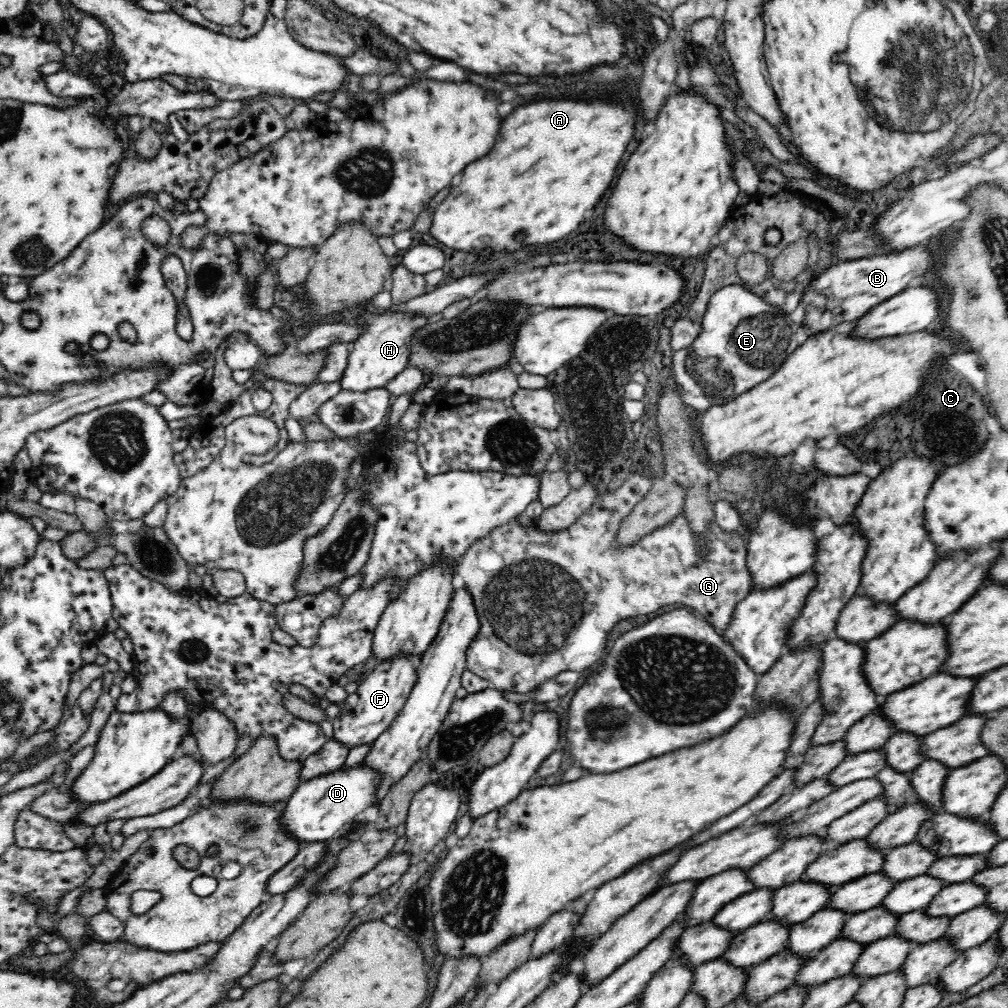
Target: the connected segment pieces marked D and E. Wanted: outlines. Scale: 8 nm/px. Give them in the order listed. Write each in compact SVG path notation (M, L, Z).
M363 761L355 766L343 765L336 770L303 780L286 801L283 815L285 829L306 844L340 838L366 808L376 804L382 782L380 778L380 769L374 769Z
M724 286L709 298L701 331L696 341L688 349L675 352L672 356L671 374L675 384L694 396L707 396L710 405L724 405L753 386L768 380L781 367L788 356L788 346L792 338L792 328L786 324L786 312L778 305L768 304L756 296L750 287Z

